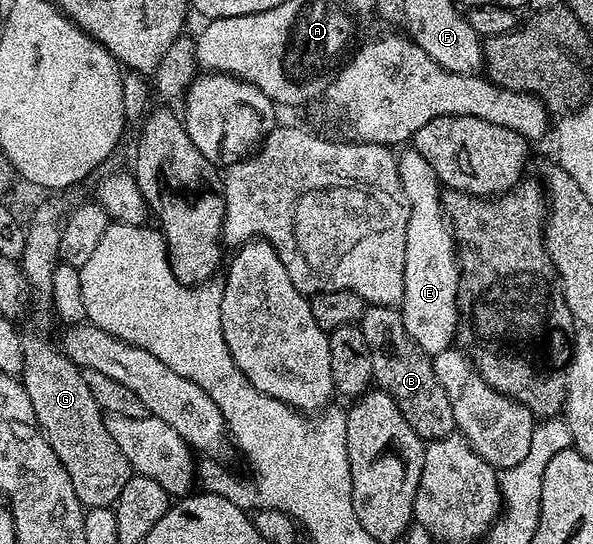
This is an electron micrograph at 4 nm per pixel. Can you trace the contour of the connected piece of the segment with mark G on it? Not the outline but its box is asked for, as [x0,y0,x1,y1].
[20,331,133,510]

